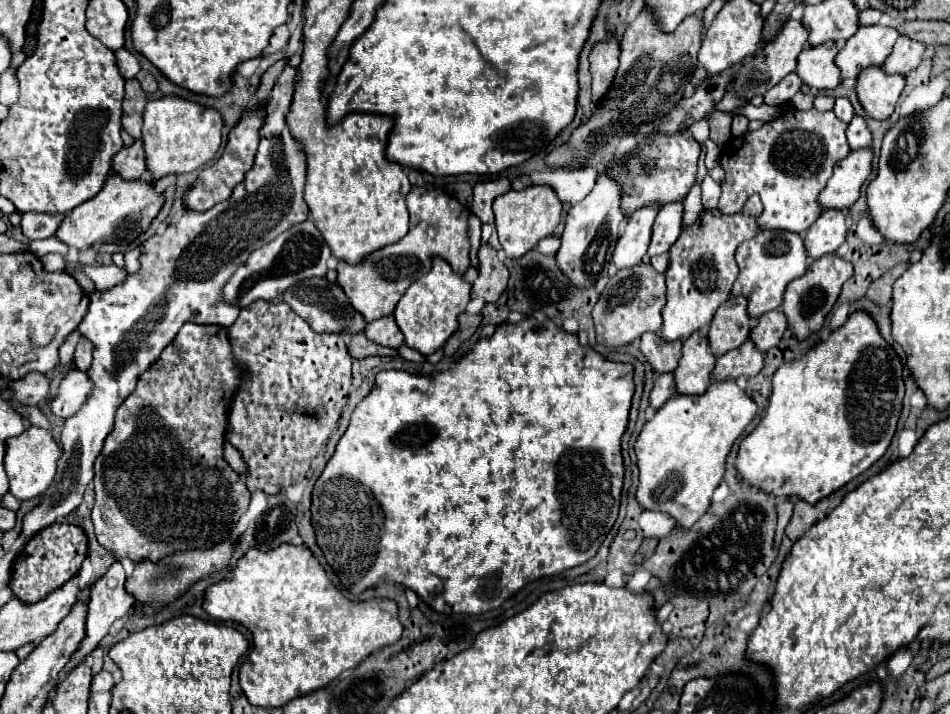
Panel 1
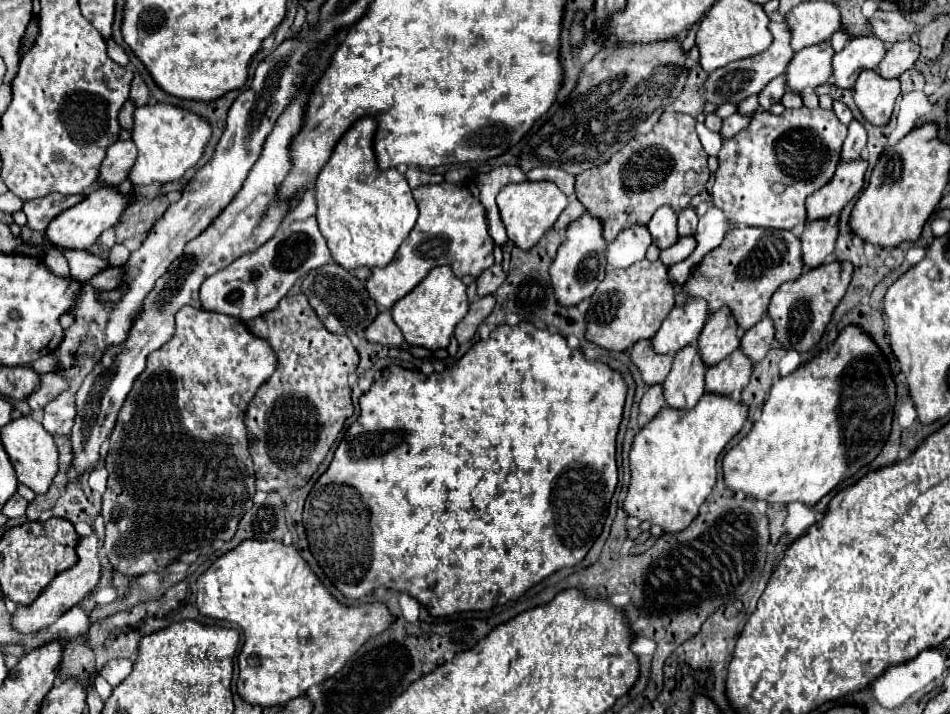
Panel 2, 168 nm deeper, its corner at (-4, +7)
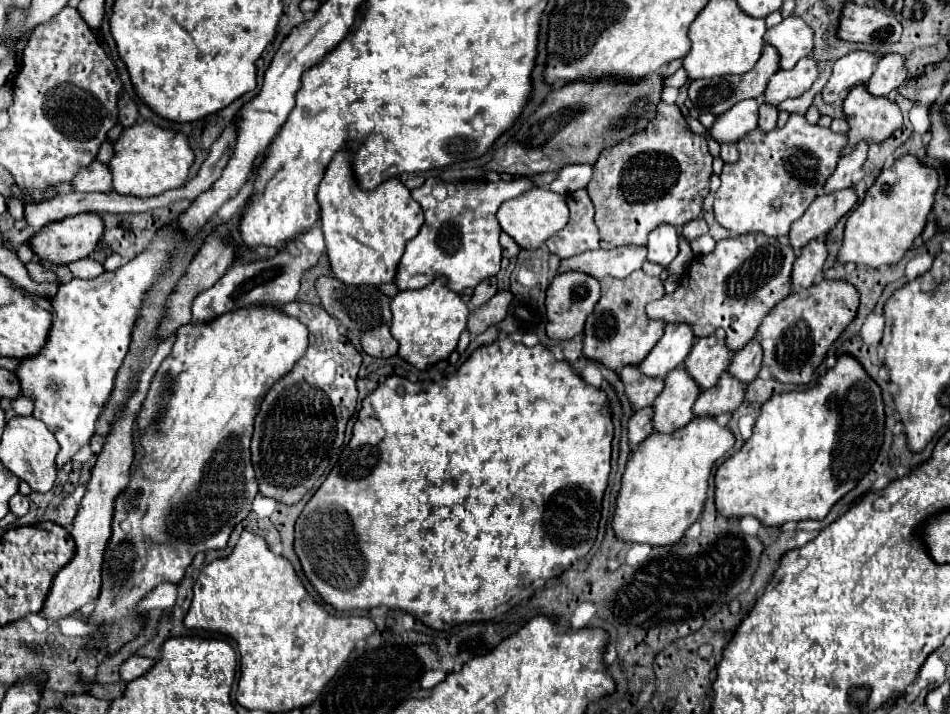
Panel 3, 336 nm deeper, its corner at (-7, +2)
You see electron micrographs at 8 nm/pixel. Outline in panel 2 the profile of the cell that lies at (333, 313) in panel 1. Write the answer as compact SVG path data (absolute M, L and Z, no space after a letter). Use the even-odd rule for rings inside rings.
M334 262L318 270L312 270L302 280L302 294L306 294L320 322L334 334L362 334L378 314L378 308L374 300L368 296L368 292L364 290L362 282L352 272L342 270L342 266Z

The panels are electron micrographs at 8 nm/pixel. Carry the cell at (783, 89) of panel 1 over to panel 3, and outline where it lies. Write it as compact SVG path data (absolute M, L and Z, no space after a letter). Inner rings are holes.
M759 107L759 129L761 131L773 131L777 125L777 109L775 107Z

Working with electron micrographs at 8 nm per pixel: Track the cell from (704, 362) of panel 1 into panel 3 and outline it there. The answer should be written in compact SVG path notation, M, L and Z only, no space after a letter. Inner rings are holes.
M683 367L671 371L665 377L665 389L653 403L653 429L659 433L671 433L685 427L693 419L691 407L699 393L701 389Z

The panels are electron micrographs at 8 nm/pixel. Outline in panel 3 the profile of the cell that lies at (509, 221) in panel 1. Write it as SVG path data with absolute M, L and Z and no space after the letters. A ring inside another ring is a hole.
M531 189L519 197L513 197L505 201L497 211L497 221L501 229L517 241L523 249L537 249L541 243L545 243L551 235L561 231L569 221L569 209L565 203L565 197L559 193L553 193L549 189Z

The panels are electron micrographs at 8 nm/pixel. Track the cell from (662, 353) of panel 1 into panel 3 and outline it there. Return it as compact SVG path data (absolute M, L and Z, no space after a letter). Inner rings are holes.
M623 367L619 371L619 377L625 385L625 395L633 407L633 411L639 411L643 407L653 405L653 401L657 399L657 395L663 389L661 379L645 377L643 373L639 373L637 367Z

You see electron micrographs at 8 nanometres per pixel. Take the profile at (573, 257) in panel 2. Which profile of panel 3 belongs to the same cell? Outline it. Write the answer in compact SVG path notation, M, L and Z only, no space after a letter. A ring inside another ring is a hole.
M569 271L563 275L557 275L549 289L547 289L547 299L545 299L545 307L547 307L547 337L557 339L557 341L567 341L573 339L575 335L583 333L583 325L585 319L591 315L595 303L599 301L599 281L579 273L579 271Z

